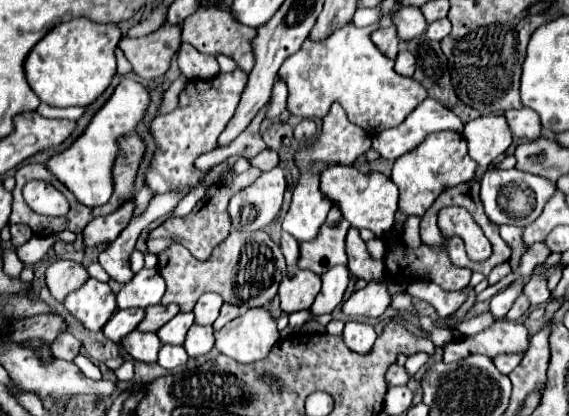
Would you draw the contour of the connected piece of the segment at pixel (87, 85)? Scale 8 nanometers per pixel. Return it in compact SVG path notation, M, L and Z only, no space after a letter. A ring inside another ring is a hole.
M76 17L56 25L26 59L26 79L40 101L54 107L88 107L112 83L116 75L116 45L122 39L122 29L116 23L94 23L86 17Z

